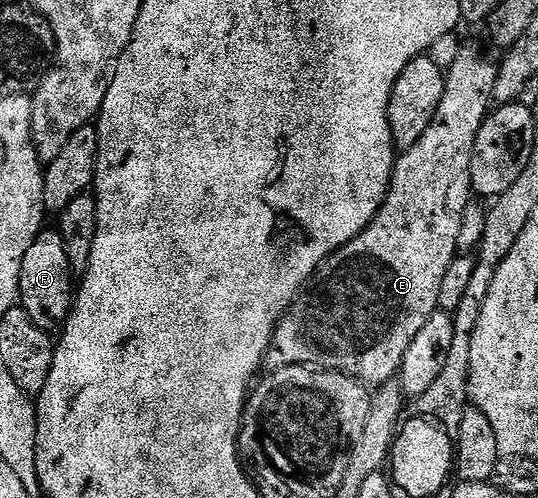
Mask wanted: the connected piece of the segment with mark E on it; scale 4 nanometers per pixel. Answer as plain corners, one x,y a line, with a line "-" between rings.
463,49
451,67
446,68
441,105
437,105
437,114
429,129
396,158
387,195
371,222
353,237
353,241
328,255
311,276
309,286
295,296
287,314
279,318
265,356
268,368
314,367
340,371
375,389
392,382
400,374
410,343
439,310
441,281
445,281
445,273
449,273
457,258
455,250
463,235
463,214
467,211
473,186
471,162
475,156
475,142
493,107
497,70
495,63
482,57
479,51

